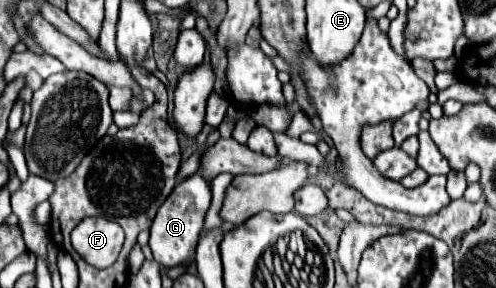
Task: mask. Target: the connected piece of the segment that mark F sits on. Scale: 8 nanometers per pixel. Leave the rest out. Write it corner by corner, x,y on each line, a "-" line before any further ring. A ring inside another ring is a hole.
84,219
72,231
72,245
86,263
104,269
118,259
124,245
124,231
108,219

